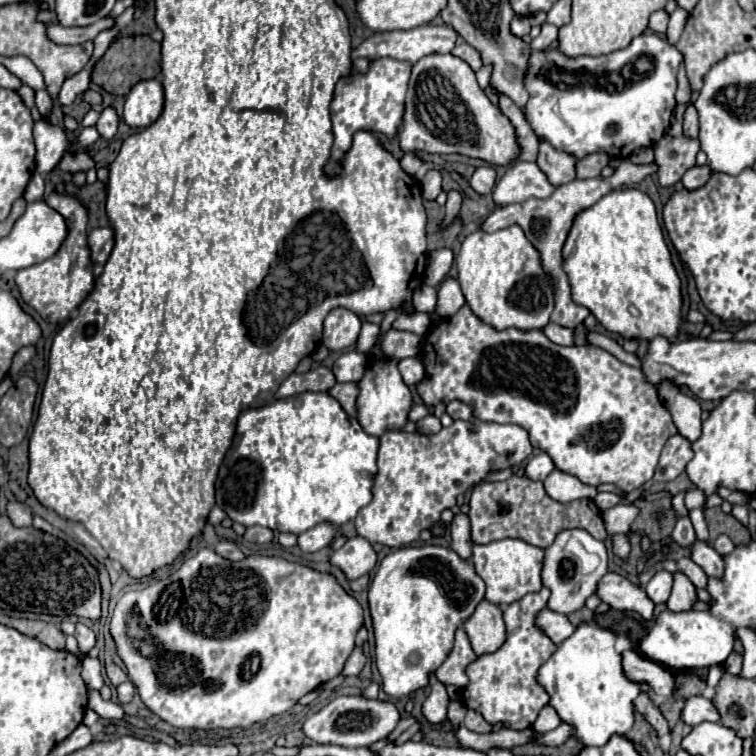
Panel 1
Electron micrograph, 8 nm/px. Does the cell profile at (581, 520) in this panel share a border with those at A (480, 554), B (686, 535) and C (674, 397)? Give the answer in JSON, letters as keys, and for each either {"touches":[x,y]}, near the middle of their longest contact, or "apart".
{"A":{"touches":[511,537]},"B":"apart","C":"apart"}

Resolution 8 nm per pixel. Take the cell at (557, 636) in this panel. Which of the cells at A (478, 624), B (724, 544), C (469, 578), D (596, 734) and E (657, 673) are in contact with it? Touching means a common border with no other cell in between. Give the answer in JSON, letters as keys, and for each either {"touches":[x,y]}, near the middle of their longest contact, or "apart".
{"A":"apart","B":"apart","C":"apart","D":{"touches":[568,637]},"E":"apart"}

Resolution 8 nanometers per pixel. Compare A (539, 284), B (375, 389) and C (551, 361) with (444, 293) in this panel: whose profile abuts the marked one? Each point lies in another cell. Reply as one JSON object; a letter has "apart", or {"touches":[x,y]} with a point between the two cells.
{"A":{"touches":[461,289]},"B":"apart","C":{"touches":[454,313]}}

